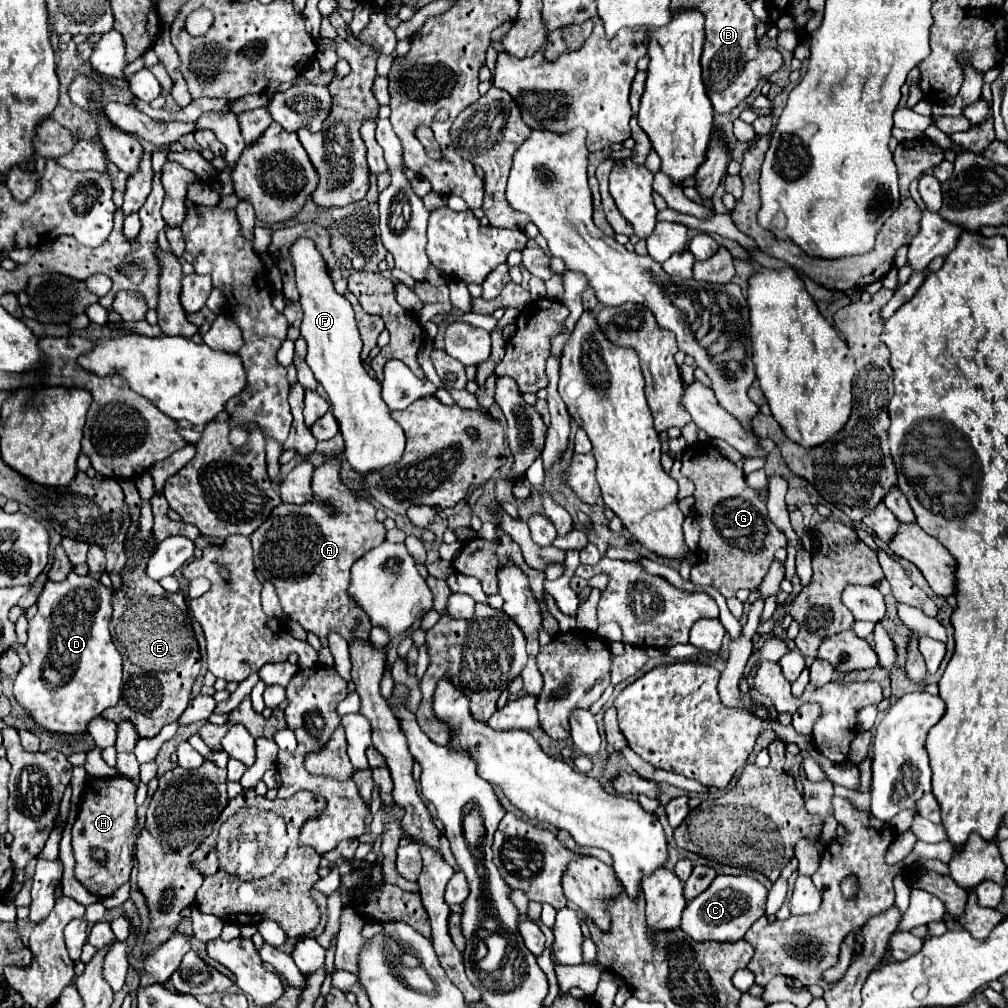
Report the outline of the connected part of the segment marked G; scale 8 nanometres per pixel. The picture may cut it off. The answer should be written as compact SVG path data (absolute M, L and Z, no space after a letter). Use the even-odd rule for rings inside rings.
M696 442L684 450L682 474L696 486L694 518L700 524L698 564L692 566L690 580L698 586L714 586L724 598L734 598L740 588L756 590L774 552L786 548L784 534L768 520L766 504L748 488L740 464L726 460L710 442Z

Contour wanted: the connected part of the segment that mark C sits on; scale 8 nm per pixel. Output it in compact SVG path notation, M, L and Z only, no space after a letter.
M716 876L700 896L686 904L680 926L690 938L698 942L716 940L734 944L744 938L744 934L760 916L764 916L766 894L766 888L750 876Z

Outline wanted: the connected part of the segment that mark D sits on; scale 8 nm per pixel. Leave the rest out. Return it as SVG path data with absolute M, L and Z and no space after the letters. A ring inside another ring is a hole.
M70 572L62 582L46 582L40 594L40 608L28 626L28 654L30 664L22 666L14 680L14 698L28 712L28 716L50 732L82 734L88 722L98 718L106 708L114 706L122 690L122 656L110 636L112 618L112 590L92 576L78 576Z

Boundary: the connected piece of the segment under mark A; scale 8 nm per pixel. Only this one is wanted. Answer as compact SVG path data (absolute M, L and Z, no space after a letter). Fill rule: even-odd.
M324 464L316 468L312 476L314 504L280 504L272 510L270 518L252 534L252 548L254 548L254 566L258 574L262 574L268 582L276 586L274 574L284 574L278 578L278 596L284 614L298 622L304 630L316 632L318 636L326 636L328 632L338 632L346 640L352 636L368 638L372 622L370 616L348 596L350 586L350 568L352 564L362 558L368 550L382 544L386 538L386 528L376 520L376 508L360 500L356 492L352 492L338 476L338 464ZM322 502L330 502L336 508L336 516L328 516Z

